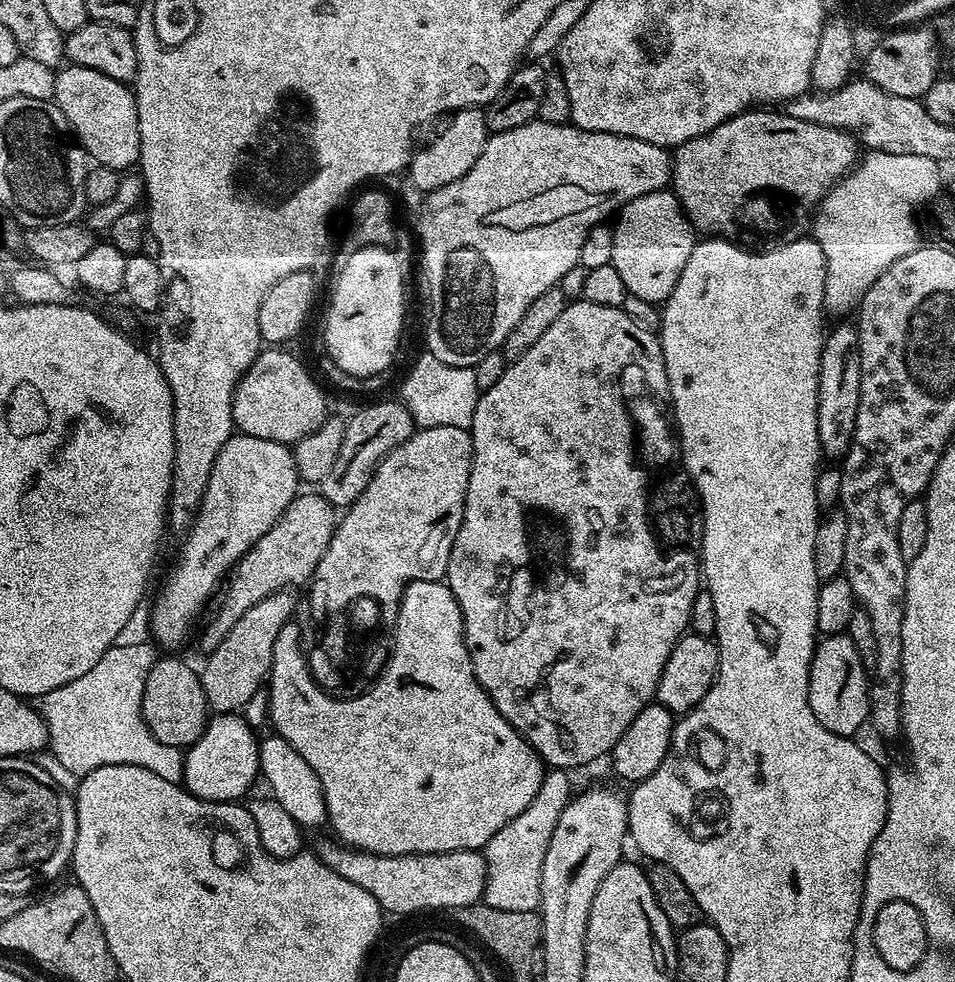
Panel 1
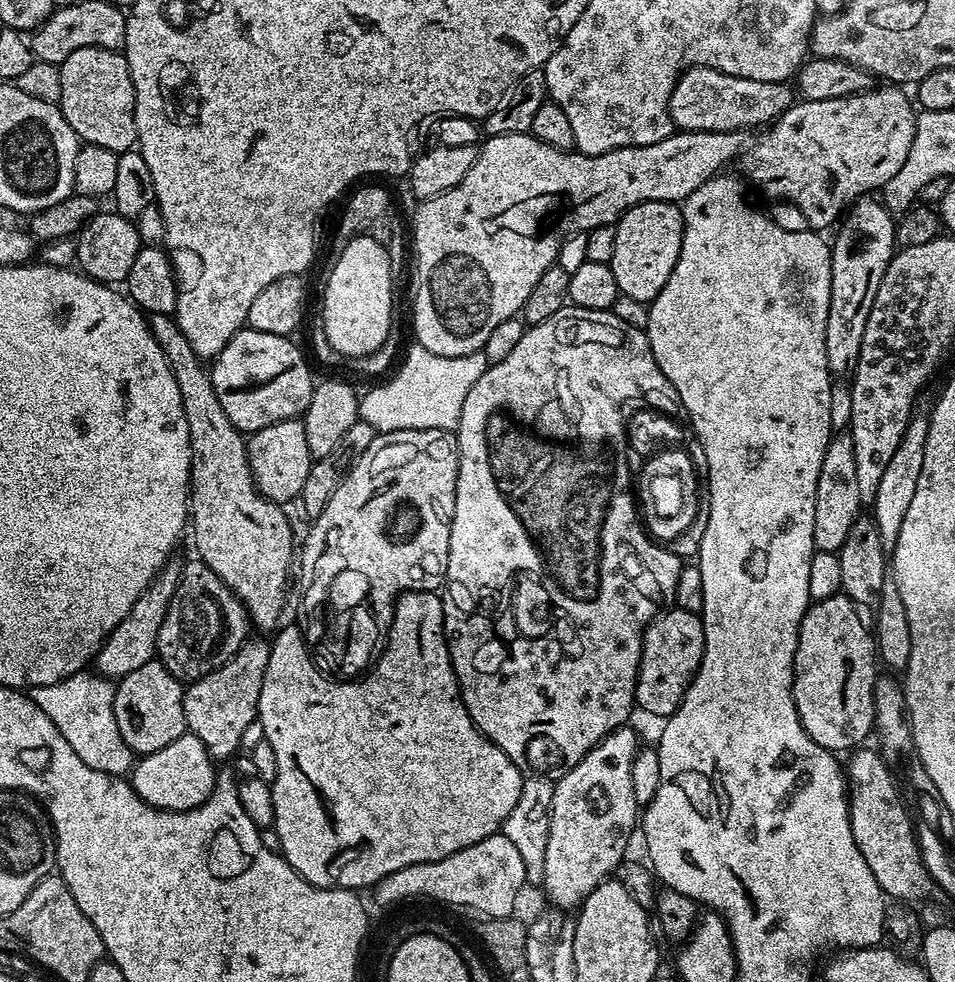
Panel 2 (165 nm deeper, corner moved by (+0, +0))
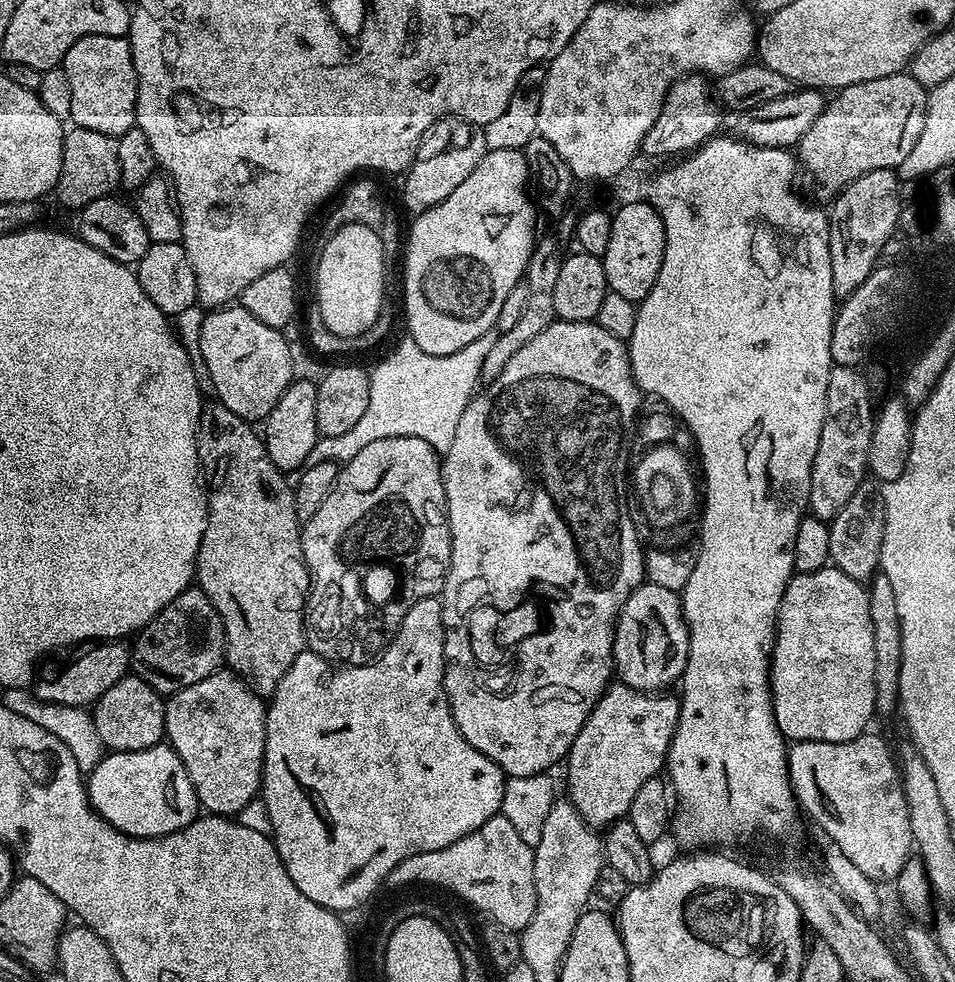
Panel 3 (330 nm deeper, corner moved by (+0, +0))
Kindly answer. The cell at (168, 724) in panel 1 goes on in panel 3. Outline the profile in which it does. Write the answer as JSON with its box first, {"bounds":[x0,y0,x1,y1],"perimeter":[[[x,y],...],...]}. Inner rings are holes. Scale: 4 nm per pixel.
{"bounds":[91,674,165,752],"perimeter":[[[134,674],[123,676],[102,698],[97,700],[91,709],[92,721],[98,730],[98,738],[102,738],[105,749],[114,752],[130,750],[146,750],[150,746],[161,743],[164,735],[165,697],[155,692],[150,685],[142,682]]]}

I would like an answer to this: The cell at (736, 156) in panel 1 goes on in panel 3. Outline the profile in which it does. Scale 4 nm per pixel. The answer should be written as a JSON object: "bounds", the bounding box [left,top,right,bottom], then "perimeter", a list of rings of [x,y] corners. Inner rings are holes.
{"bounds":[798,71,928,190],"perimeter":[[[907,71],[846,86],[825,103],[814,126],[798,145],[798,160],[820,184],[831,190],[870,174],[870,170],[899,169],[902,158],[914,150],[926,118],[928,92]]]}

